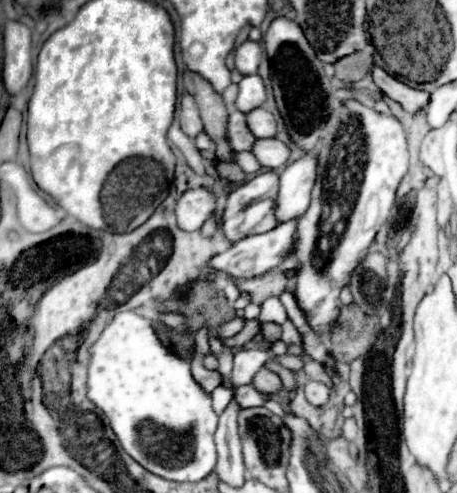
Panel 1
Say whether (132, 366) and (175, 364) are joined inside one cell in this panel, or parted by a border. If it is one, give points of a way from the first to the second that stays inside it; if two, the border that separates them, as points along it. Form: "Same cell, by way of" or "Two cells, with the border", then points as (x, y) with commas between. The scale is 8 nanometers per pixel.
Same cell, by way of (154, 370)

